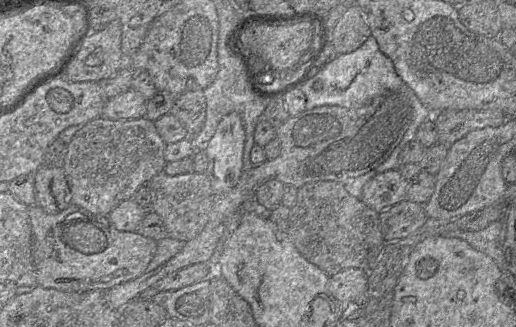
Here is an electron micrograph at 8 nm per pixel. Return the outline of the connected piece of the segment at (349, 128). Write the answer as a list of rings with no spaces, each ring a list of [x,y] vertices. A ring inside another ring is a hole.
[[[404,90],[382,91],[366,103],[353,108],[324,105],[305,109],[296,116],[289,116],[275,127],[280,152],[273,160],[244,169],[237,184],[222,194],[213,194],[208,222],[194,239],[186,242],[183,249],[165,264],[151,272],[114,286],[105,291],[108,304],[121,310],[141,292],[153,287],[165,276],[192,264],[208,263],[215,249],[225,239],[225,227],[231,216],[246,198],[251,197],[261,182],[276,179],[284,185],[296,188],[317,181],[335,181],[344,185],[347,180],[362,176],[385,162],[402,140],[412,121],[413,109]]]

